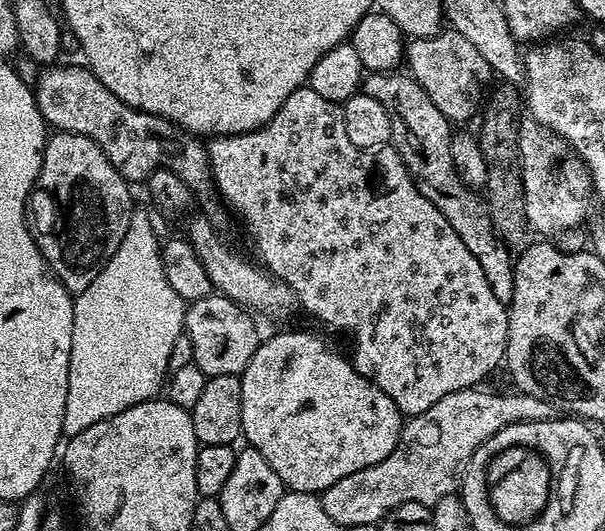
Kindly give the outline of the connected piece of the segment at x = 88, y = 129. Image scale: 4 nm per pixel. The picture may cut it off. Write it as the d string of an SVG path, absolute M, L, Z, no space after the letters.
M53 64L37 78L35 97L41 117L54 131L66 134L78 134L95 140L111 164L130 184L144 183L151 172L165 167L175 172L183 184L187 184L194 199L201 202L200 213L214 228L222 228L231 219L231 214L222 205L217 185L213 183L210 172L208 149L196 136L184 131L151 113L145 113L136 107L123 104L121 100L94 76L84 65L61 66Z

